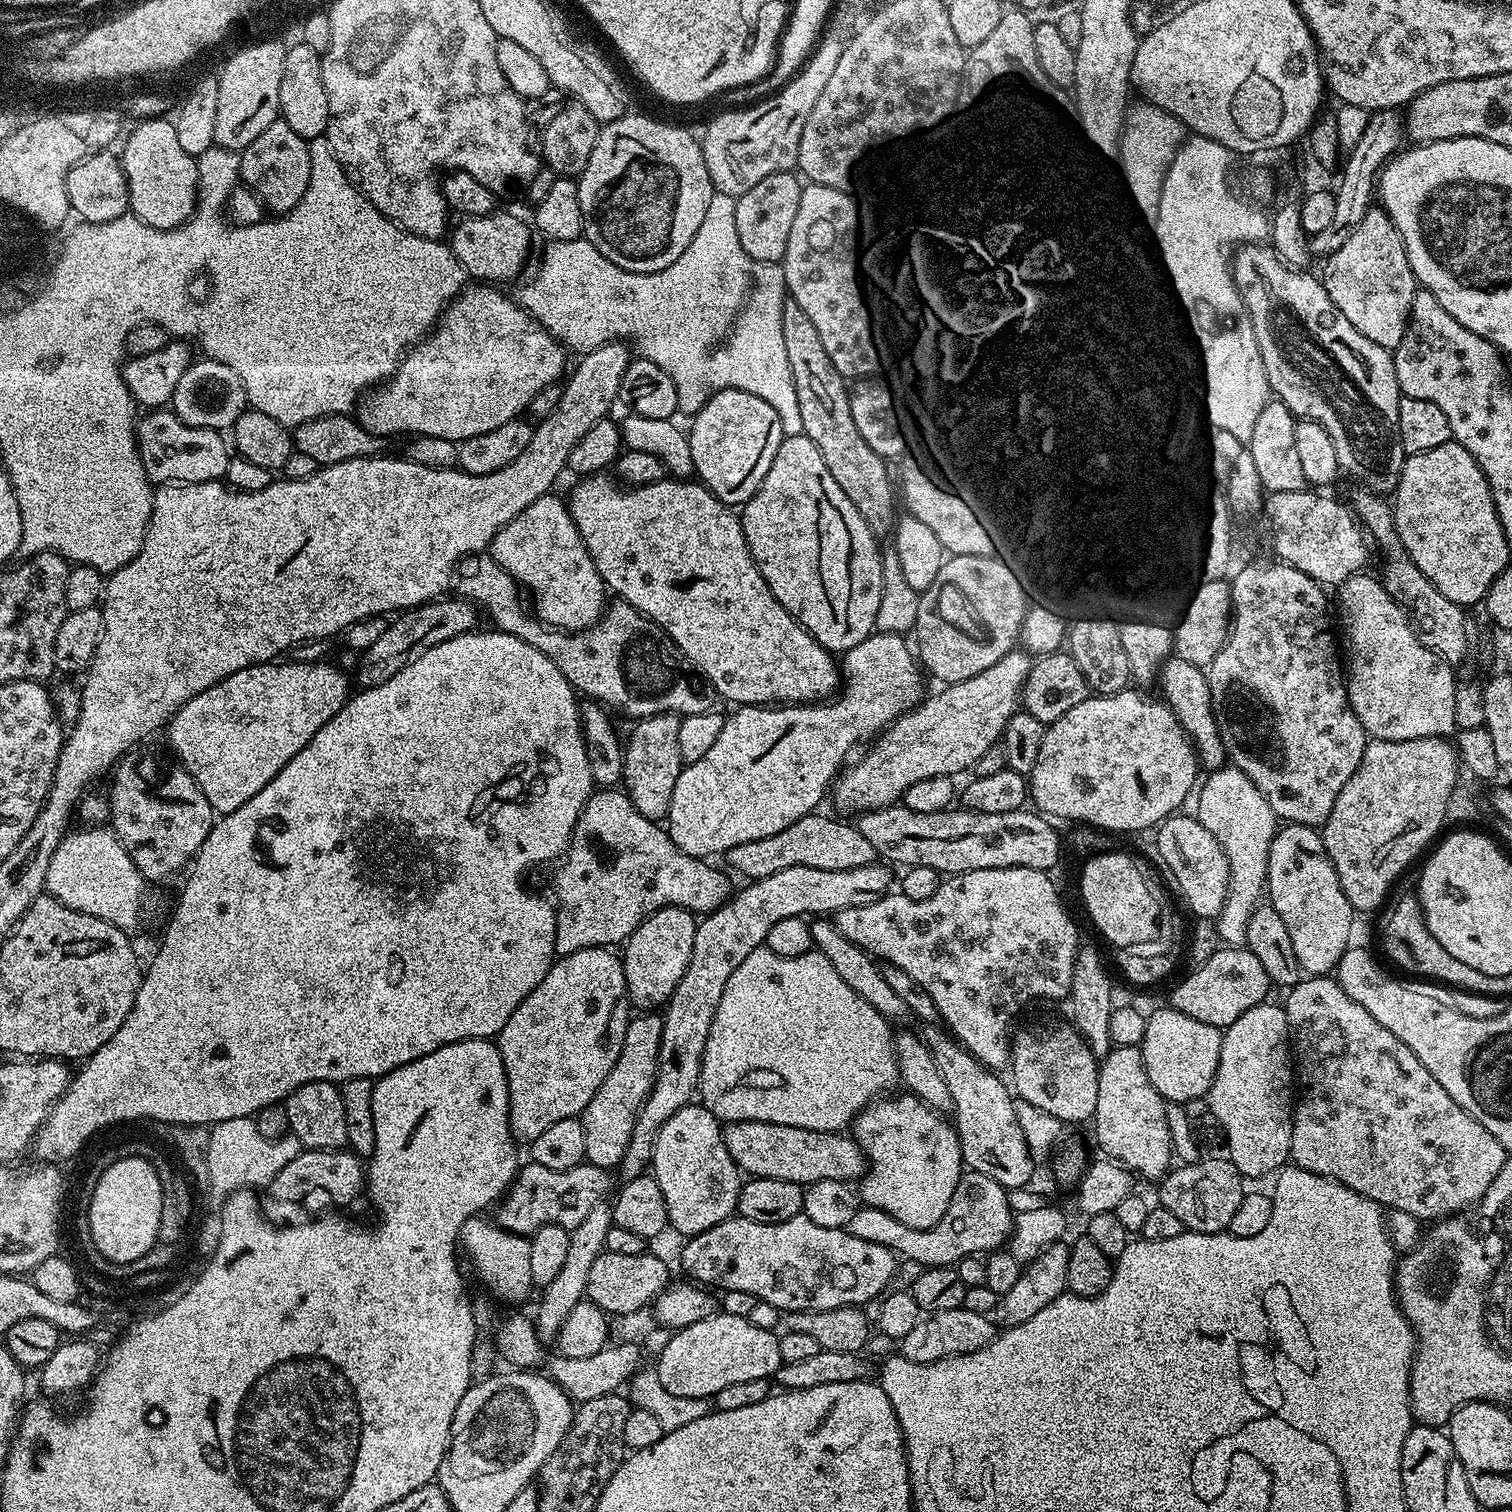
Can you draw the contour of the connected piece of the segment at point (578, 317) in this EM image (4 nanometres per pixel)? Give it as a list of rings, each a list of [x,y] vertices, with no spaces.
[[[713,191],[710,198],[710,207],[706,210],[706,218],[702,218],[702,226],[698,234],[686,246],[686,250],[666,270],[661,272],[627,272],[622,270],[610,258],[606,258],[597,250],[590,241],[583,238],[578,240],[549,240],[543,246],[544,253],[540,256],[540,265],[536,268],[536,273],[532,276],[532,284],[528,284],[518,295],[518,302],[521,306],[537,320],[541,326],[548,331],[556,340],[564,345],[565,349],[585,354],[594,349],[608,344],[612,341],[636,343],[636,348],[643,359],[649,360],[654,365],[661,367],[666,372],[670,380],[677,388],[677,406],[681,413],[685,412],[688,418],[695,416],[698,409],[710,399],[714,392],[720,392],[723,388],[733,388],[734,390],[746,390],[746,394],[758,394],[762,402],[770,402],[778,414],[778,418],[784,427],[785,436],[798,436],[804,431],[802,426],[802,414],[798,411],[798,394],[794,390],[794,378],[790,374],[790,358],[786,358],[786,345],[782,339],[782,306],[786,299],[786,289],[784,287],[784,270],[780,264],[770,262],[757,262],[752,260],[746,250],[742,250],[742,242],[738,242],[738,222],[736,221],[736,201],[737,197],[730,194],[722,194]]]

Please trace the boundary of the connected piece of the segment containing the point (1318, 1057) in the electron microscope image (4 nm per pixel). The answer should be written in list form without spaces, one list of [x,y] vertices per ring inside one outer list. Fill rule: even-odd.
[[[1331,975],[1308,976],[1302,978],[1293,988],[1287,989],[1285,1000],[1282,1000],[1282,1007],[1288,1019],[1288,1030],[1290,1033],[1290,1044],[1294,1049],[1294,1080],[1298,1088],[1298,1095],[1294,1100],[1292,1110],[1292,1137],[1290,1138],[1290,1160],[1299,1171],[1313,1172],[1319,1176],[1325,1176],[1331,1180],[1336,1180],[1344,1184],[1350,1190],[1370,1198],[1375,1204],[1383,1206],[1385,1209],[1397,1208],[1406,1210],[1406,1214],[1414,1214],[1421,1222],[1435,1222],[1443,1220],[1444,1217],[1453,1214],[1463,1213],[1471,1209],[1476,1201],[1482,1199],[1486,1190],[1490,1190],[1490,1182],[1498,1178],[1498,1170],[1502,1170],[1506,1159],[1506,1150],[1482,1122],[1478,1122],[1446,1090],[1442,1090],[1442,1085],[1434,1079],[1434,1074],[1418,1062],[1418,1054],[1402,1042],[1402,1038],[1394,1038],[1386,1026],[1380,1025],[1375,1018],[1368,1013],[1346,990],[1342,990],[1340,983]]]

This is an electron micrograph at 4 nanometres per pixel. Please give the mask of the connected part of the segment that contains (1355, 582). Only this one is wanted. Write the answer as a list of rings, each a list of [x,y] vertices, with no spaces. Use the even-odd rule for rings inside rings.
[[[1364,572],[1356,573],[1344,580],[1336,590],[1340,618],[1338,630],[1342,632],[1340,646],[1351,708],[1365,733],[1373,739],[1410,741],[1422,737],[1449,737],[1457,729],[1454,718],[1454,698],[1458,687],[1457,681],[1454,682],[1455,669],[1440,655],[1418,642],[1404,609],[1390,598],[1389,592],[1377,577],[1374,579],[1368,575]]]

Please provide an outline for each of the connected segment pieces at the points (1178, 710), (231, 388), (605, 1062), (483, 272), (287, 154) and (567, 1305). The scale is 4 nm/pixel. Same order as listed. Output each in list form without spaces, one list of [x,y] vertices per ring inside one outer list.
[[[1173,654],[1165,660],[1164,667],[1158,673],[1159,684],[1161,690],[1164,691],[1163,703],[1171,708],[1177,722],[1182,726],[1184,735],[1188,737],[1192,747],[1196,749],[1197,761],[1203,767],[1205,764],[1205,769],[1208,770],[1225,767],[1224,743],[1220,737],[1216,715],[1212,709],[1210,686],[1205,669],[1199,668],[1198,665],[1191,665],[1190,662],[1184,662],[1182,658]]]
[[[205,358],[197,359],[178,378],[178,386],[174,386],[174,394],[170,401],[171,411],[176,417],[190,426],[214,428],[217,430],[231,429],[236,420],[249,407],[248,395],[244,389],[244,380],[230,370],[222,362]]]
[[[611,947],[583,948],[552,961],[542,982],[510,1014],[502,1026],[498,1047],[502,1066],[506,1066],[508,1083],[508,1121],[513,1137],[520,1142],[531,1142],[562,1118],[577,1118],[594,1098],[594,1090],[602,1086],[602,1078],[610,1074],[618,1054],[622,1054],[622,1038],[630,1019],[630,1005],[626,990],[624,962]]]
[[[497,210],[485,216],[466,216],[459,222],[460,225],[453,227],[450,232],[450,247],[458,262],[468,273],[469,277],[476,282],[500,282],[496,280],[512,280],[524,268],[528,260],[528,251],[532,248],[533,229],[527,219],[519,220],[508,212]]]
[[[276,119],[246,146],[240,153],[240,180],[254,190],[254,194],[272,214],[286,214],[302,202],[302,194],[306,194],[306,186],[310,182],[312,169],[312,149],[309,141],[294,134],[291,126]]]
[[[601,1202],[578,1222],[578,1226],[570,1231],[570,1246],[566,1253],[566,1259],[554,1282],[550,1282],[539,1293],[540,1301],[536,1304],[534,1321],[537,1336],[543,1342],[555,1341],[558,1330],[562,1330],[562,1322],[566,1322],[566,1314],[578,1306],[580,1300],[585,1299],[588,1291],[588,1279],[590,1278],[590,1266],[594,1266],[594,1258],[598,1258],[601,1252],[605,1251],[606,1230],[612,1228],[612,1205],[608,1202]]]

